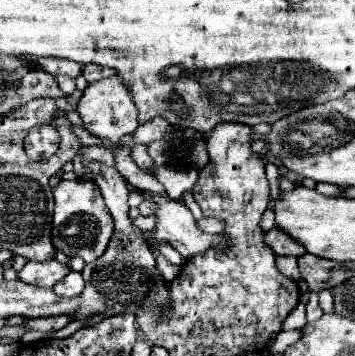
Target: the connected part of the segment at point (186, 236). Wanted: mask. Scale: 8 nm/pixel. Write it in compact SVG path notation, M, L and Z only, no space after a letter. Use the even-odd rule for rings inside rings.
M129 186L131 192L137 192L143 200L153 200L159 208L155 210L155 230L153 230L153 240L155 242L165 242L169 246L175 246L175 250L191 258L211 246L227 246L227 236L223 234L205 234L197 228L193 214L183 202L175 202L167 196L153 196L145 190Z

